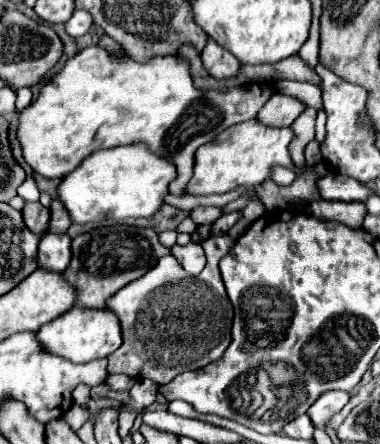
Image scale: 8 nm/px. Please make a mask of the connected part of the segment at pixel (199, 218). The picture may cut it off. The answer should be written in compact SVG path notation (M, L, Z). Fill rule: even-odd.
M197 206L191 211L190 218L197 225L212 224L218 218L222 218L222 214L224 210L220 206Z

